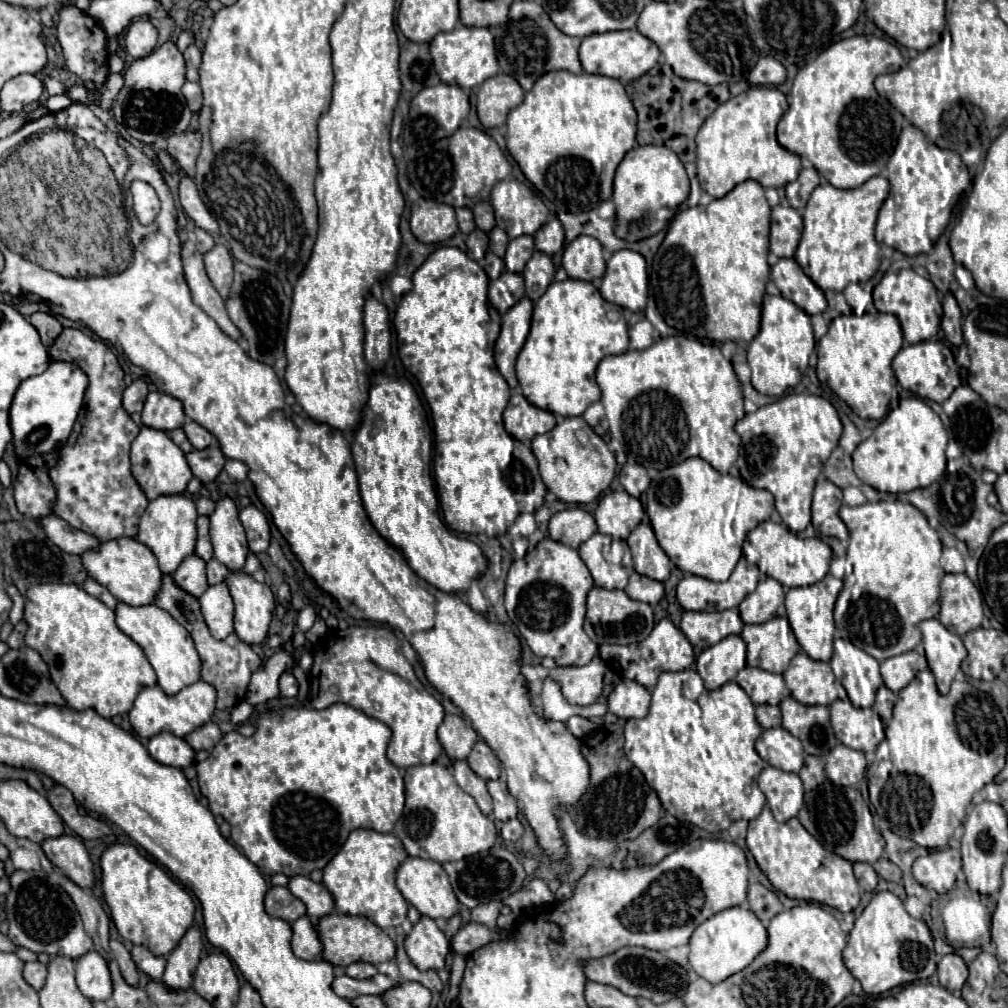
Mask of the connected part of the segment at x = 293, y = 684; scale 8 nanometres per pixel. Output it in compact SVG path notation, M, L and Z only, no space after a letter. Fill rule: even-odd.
M284 672L280 676L280 692L286 698L296 698L296 694L298 694L298 682L296 682L296 678L290 672Z

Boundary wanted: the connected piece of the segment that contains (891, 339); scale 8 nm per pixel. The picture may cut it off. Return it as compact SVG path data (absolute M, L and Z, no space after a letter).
M894 314L876 316L838 316L817 346L818 380L827 384L860 418L880 420L888 412L890 394L896 386L892 360L902 348L902 330Z

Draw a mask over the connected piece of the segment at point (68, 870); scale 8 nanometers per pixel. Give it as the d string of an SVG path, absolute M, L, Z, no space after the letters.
M74 836L48 838L42 844L44 854L52 864L56 864L64 876L76 882L80 888L94 886L94 868L82 840Z

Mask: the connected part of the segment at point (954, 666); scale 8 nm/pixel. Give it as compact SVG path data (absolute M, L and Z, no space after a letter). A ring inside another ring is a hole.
M936 618L918 624L922 630L922 644L926 650L926 660L936 676L936 686L940 694L950 690L950 684L966 658L966 648L962 640L948 632Z

